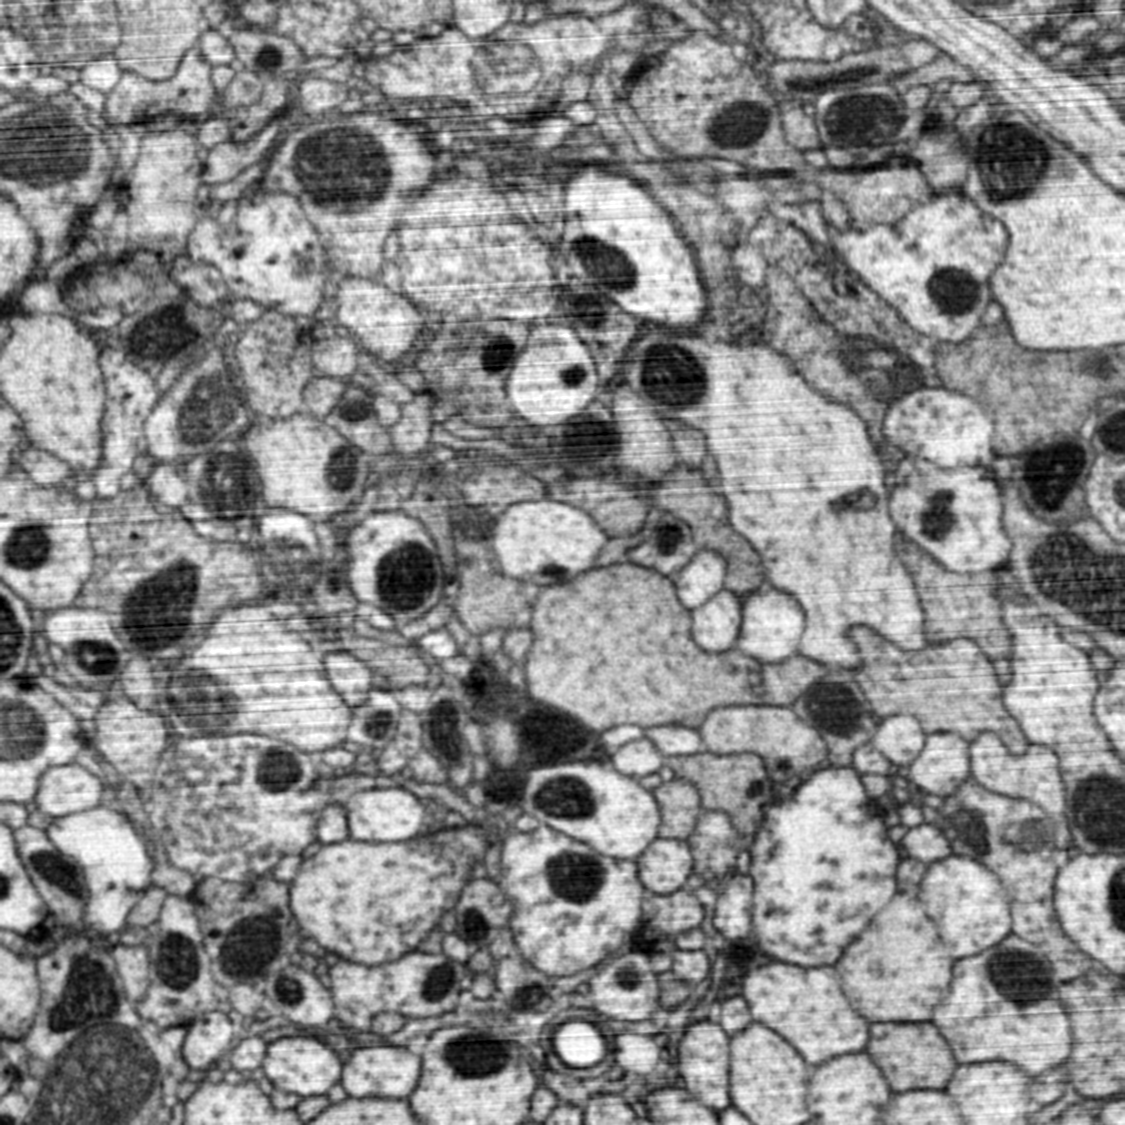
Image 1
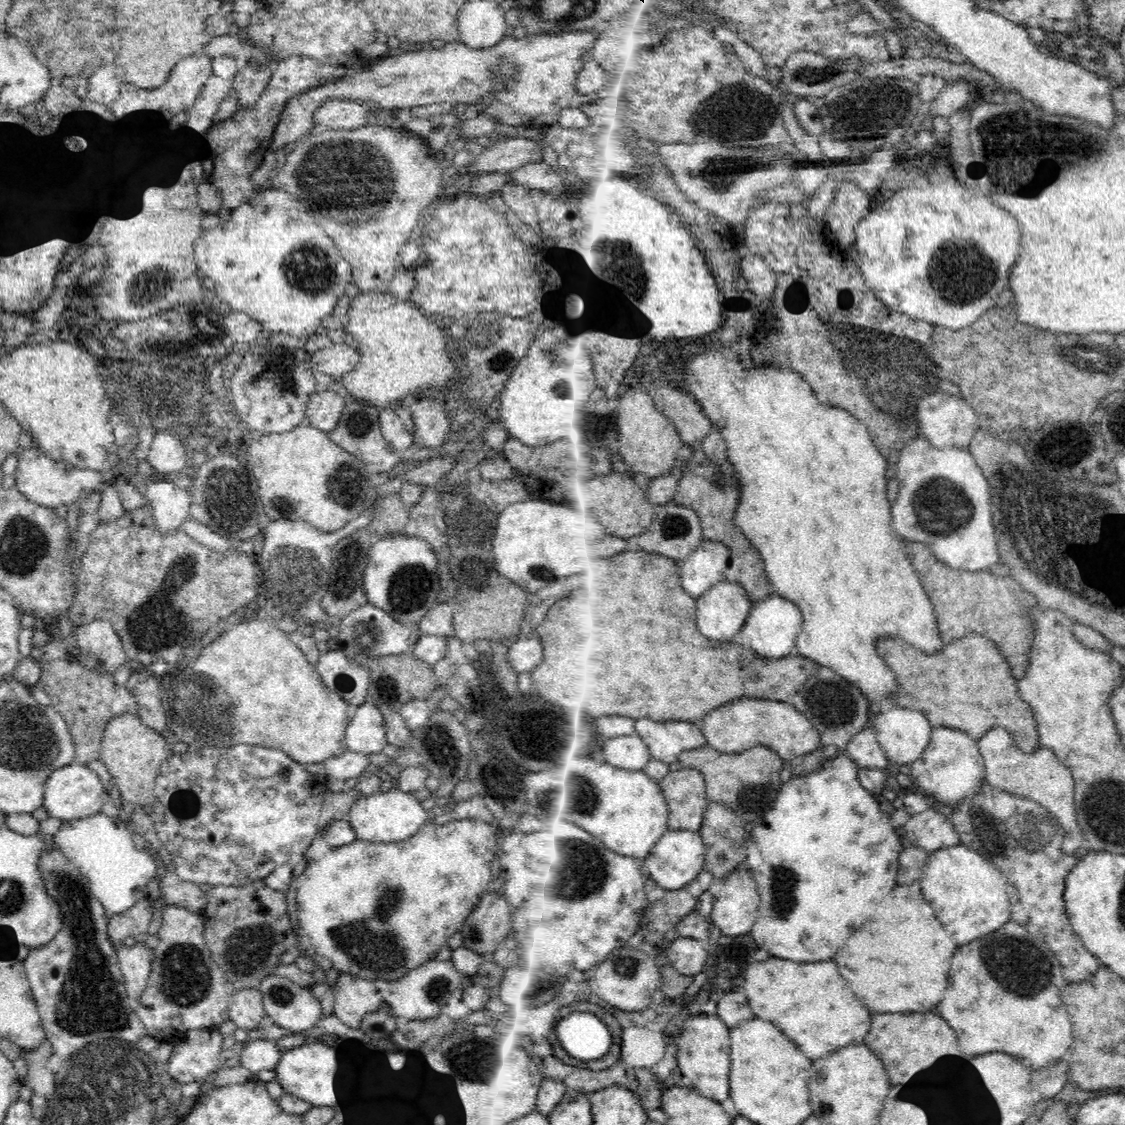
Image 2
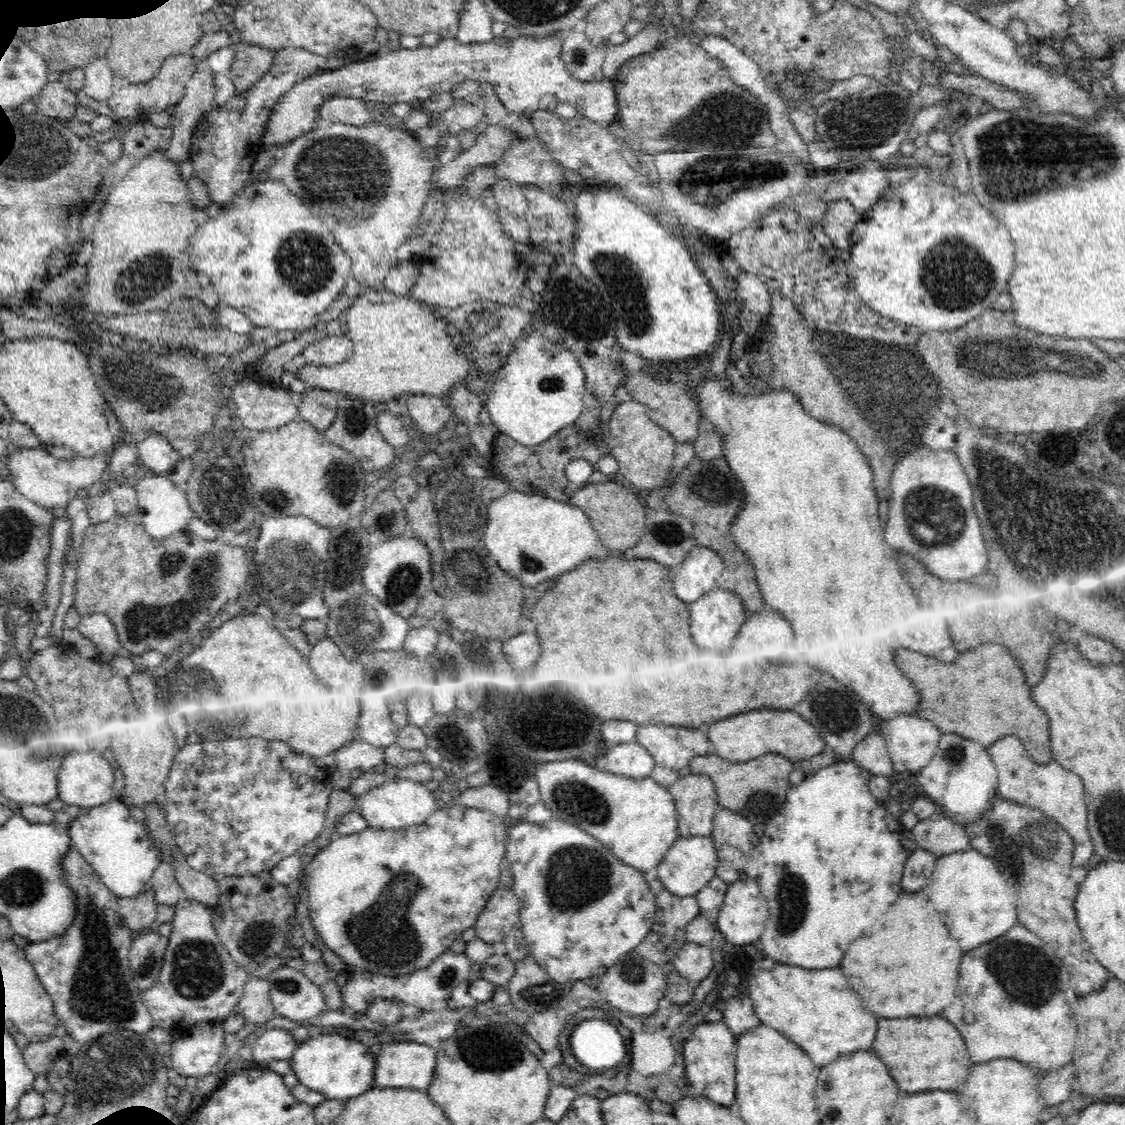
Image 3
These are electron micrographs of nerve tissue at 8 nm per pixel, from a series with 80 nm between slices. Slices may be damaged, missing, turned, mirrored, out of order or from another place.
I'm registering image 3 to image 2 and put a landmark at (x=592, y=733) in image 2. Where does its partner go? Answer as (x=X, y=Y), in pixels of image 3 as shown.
(x=601, y=740)

